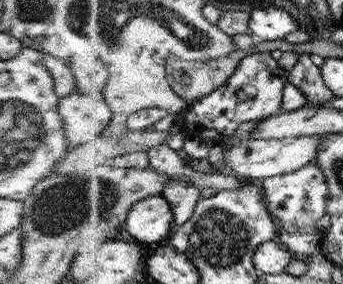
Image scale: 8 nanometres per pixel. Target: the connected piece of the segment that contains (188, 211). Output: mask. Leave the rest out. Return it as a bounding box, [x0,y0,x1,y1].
[163,181,202,229]

